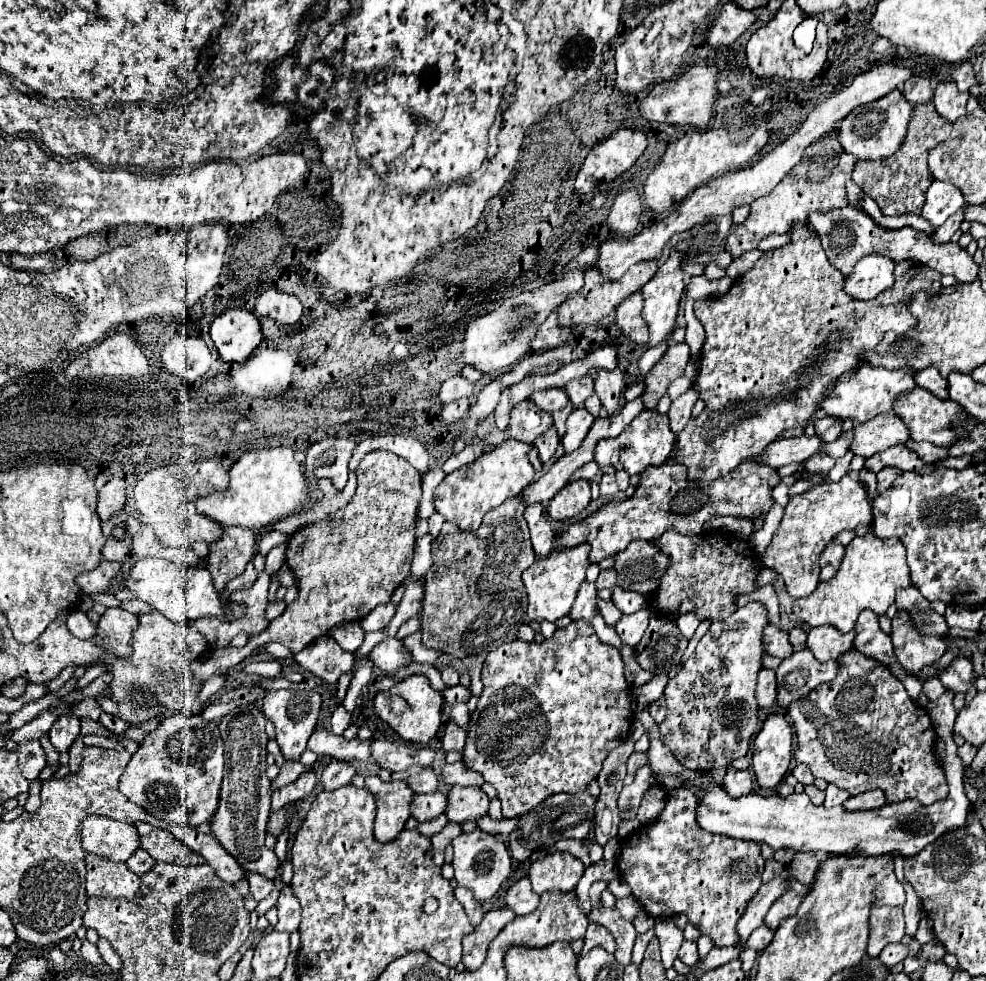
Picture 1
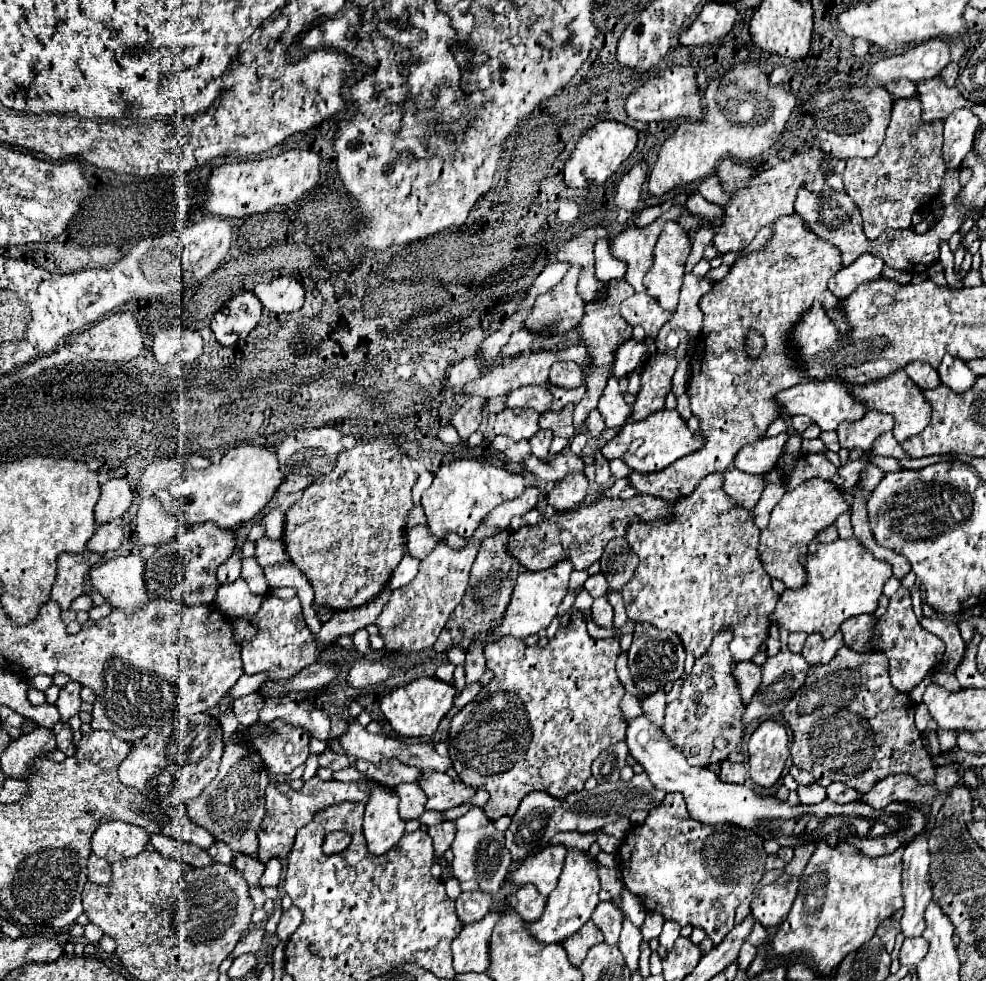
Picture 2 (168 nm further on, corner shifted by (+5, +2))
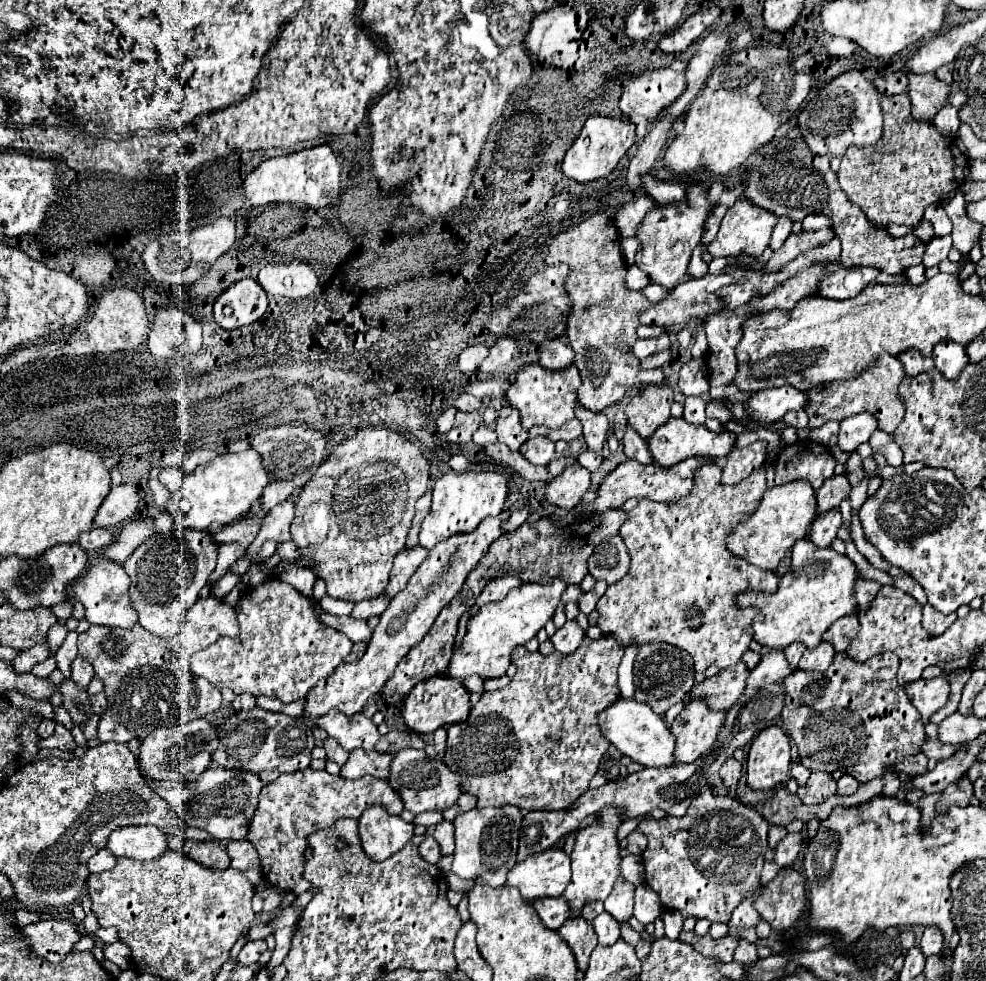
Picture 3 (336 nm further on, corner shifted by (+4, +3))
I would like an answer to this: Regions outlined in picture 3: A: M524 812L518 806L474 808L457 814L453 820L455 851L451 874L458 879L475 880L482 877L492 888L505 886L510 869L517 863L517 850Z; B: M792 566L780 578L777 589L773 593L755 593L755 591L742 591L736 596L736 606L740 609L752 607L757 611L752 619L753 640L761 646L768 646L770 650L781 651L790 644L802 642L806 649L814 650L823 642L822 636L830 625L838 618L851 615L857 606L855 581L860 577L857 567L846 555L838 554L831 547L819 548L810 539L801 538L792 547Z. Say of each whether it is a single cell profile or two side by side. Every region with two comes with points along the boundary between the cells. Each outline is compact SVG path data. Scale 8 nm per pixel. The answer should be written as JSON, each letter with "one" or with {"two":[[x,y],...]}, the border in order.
{"A":"one","B":"one"}

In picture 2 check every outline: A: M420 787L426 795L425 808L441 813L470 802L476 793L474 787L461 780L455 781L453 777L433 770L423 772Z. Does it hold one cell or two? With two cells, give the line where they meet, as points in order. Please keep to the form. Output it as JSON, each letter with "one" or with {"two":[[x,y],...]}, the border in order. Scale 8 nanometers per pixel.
{"A":"one"}

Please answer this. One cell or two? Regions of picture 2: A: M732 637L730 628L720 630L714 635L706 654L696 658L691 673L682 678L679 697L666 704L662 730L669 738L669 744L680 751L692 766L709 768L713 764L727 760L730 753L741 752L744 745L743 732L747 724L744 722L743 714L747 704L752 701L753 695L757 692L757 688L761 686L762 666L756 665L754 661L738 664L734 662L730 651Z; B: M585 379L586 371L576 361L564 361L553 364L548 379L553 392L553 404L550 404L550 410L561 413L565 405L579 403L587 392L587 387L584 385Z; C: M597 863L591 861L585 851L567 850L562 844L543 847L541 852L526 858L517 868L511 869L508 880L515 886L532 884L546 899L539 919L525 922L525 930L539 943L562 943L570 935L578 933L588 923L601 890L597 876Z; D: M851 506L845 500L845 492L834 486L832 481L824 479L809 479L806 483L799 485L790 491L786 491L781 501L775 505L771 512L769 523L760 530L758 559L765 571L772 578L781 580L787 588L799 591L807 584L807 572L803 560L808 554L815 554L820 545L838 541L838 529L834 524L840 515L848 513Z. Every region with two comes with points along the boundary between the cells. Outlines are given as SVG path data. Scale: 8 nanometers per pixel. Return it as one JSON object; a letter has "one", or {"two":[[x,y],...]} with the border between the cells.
{"A":{"two":[[737,665],[733,668],[733,673],[740,696],[746,704]]},"B":{"two":[[583,384],[581,383],[570,388],[552,386]]},"C":{"two":[[568,850],[557,882],[546,898]]},"D":{"two":[[833,524],[821,530],[808,543],[808,553]]}}

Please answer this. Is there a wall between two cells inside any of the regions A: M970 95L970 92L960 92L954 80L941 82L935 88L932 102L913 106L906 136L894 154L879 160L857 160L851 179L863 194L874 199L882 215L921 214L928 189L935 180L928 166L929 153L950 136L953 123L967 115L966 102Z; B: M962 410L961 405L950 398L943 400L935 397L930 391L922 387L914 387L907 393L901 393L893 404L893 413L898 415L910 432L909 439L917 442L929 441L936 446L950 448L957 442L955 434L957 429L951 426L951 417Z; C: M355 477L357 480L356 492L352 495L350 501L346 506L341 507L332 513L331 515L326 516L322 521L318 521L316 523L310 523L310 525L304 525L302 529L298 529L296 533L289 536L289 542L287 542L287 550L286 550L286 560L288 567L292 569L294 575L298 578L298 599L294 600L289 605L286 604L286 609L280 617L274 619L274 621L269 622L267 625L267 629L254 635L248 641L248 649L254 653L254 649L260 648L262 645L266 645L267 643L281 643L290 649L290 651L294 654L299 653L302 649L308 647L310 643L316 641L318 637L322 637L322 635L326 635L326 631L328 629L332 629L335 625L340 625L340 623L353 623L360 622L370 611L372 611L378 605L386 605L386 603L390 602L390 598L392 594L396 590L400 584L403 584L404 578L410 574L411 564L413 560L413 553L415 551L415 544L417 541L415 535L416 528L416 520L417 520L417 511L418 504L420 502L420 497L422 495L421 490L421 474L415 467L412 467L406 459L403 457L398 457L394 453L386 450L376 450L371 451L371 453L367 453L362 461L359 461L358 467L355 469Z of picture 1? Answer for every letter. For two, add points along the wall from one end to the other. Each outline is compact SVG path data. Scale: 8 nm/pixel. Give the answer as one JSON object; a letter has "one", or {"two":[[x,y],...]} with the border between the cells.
{"A":{"two":[[932,101],[937,114],[952,124]]},"B":"one","C":"one"}

